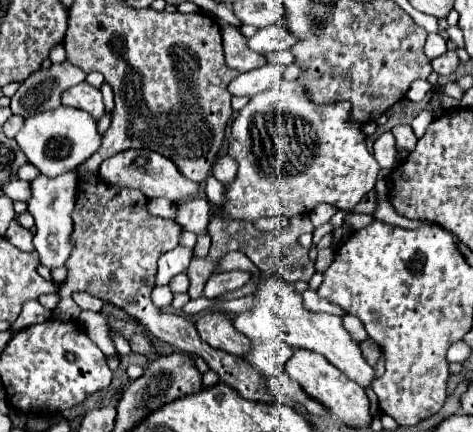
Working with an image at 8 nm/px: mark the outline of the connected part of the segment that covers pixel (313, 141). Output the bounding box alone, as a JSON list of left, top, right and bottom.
[220,82,378,222]

